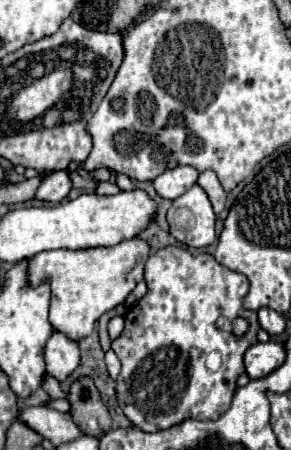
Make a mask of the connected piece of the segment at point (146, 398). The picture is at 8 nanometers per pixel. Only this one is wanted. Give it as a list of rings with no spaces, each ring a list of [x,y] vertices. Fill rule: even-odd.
[[[168,245],[150,255],[146,263],[146,285],[146,295],[124,317],[126,327],[122,335],[112,341],[112,351],[122,361],[122,371],[116,379],[116,397],[124,415],[138,429],[148,433],[168,429],[186,419],[218,419],[224,411],[228,411],[232,395],[236,391],[236,379],[244,373],[244,351],[258,341],[258,315],[256,311],[248,311],[242,305],[250,289],[248,277],[220,265],[214,255],[192,255],[184,247]],[[218,317],[246,317],[250,321],[250,329],[244,337],[236,339],[232,333],[218,329]],[[210,351],[218,351],[222,355],[222,367],[216,373],[210,373],[206,369],[206,357]]]

